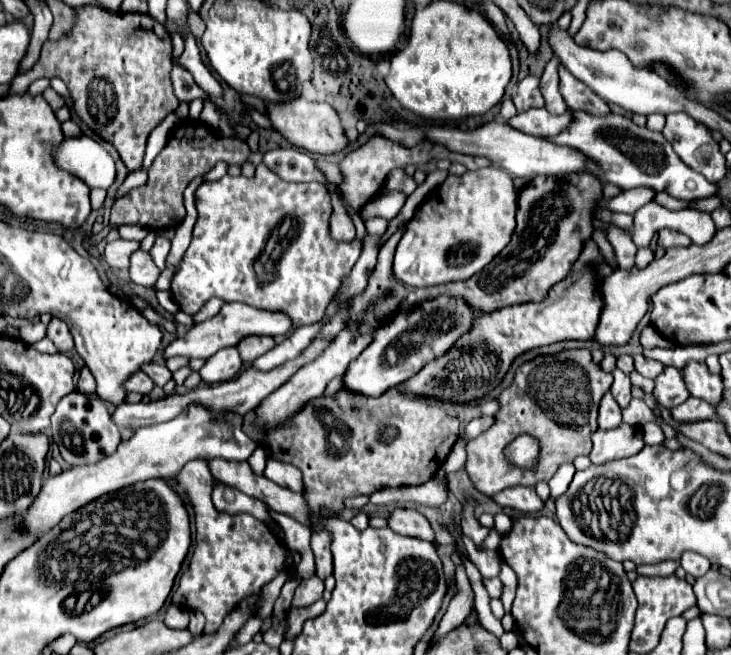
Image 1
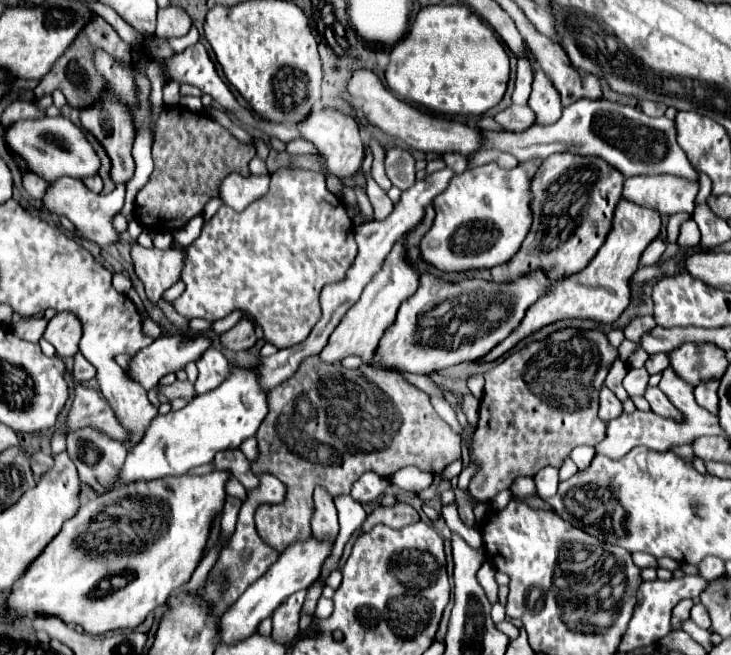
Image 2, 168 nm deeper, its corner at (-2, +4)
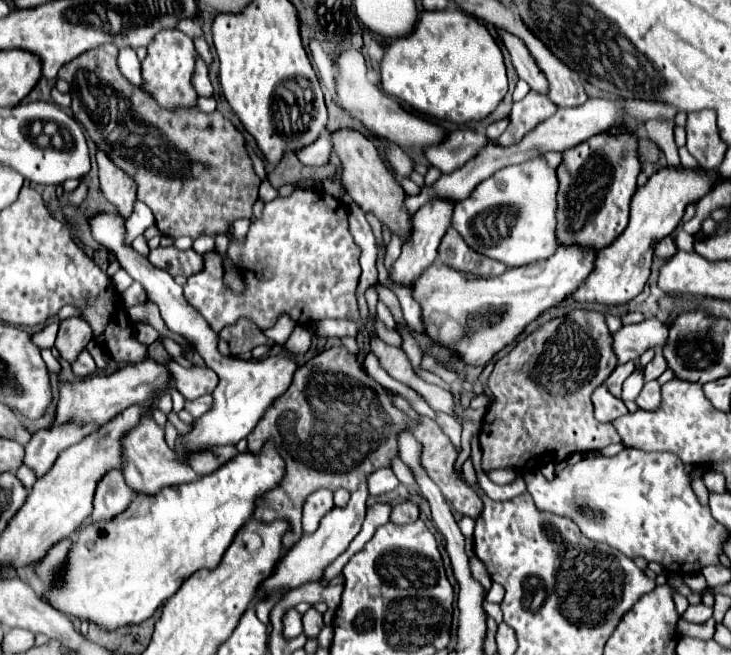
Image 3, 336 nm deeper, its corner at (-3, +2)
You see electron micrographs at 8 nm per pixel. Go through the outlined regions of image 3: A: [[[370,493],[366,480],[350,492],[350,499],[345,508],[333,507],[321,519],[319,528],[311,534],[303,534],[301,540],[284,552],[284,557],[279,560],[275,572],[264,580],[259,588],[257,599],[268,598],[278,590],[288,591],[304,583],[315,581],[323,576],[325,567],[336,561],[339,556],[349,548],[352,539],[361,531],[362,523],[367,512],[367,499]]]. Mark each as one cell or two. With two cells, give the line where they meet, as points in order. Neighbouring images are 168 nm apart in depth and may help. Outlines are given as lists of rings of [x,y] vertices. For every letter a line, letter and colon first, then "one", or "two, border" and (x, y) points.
A: one

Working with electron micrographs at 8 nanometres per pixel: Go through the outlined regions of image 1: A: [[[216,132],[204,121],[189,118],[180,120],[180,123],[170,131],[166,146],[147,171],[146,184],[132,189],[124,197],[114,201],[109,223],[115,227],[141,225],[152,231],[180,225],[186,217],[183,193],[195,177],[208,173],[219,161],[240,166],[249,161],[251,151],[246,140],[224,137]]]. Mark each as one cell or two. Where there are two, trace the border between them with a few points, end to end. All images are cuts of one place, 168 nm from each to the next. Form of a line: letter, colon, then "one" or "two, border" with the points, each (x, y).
A: one

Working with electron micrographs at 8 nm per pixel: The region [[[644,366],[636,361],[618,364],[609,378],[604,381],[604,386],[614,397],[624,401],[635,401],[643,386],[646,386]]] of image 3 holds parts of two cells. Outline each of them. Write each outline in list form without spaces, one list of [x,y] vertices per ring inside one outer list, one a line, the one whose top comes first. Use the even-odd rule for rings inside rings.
[[[628,361],[627,363],[618,364],[612,371],[609,378],[604,381],[604,386],[614,397],[620,398],[622,393],[622,385],[626,379],[634,373],[636,361]]]
[[[636,362],[634,373],[630,375],[622,385],[620,399],[624,401],[635,401],[643,386],[646,386],[644,378],[644,366]]]

